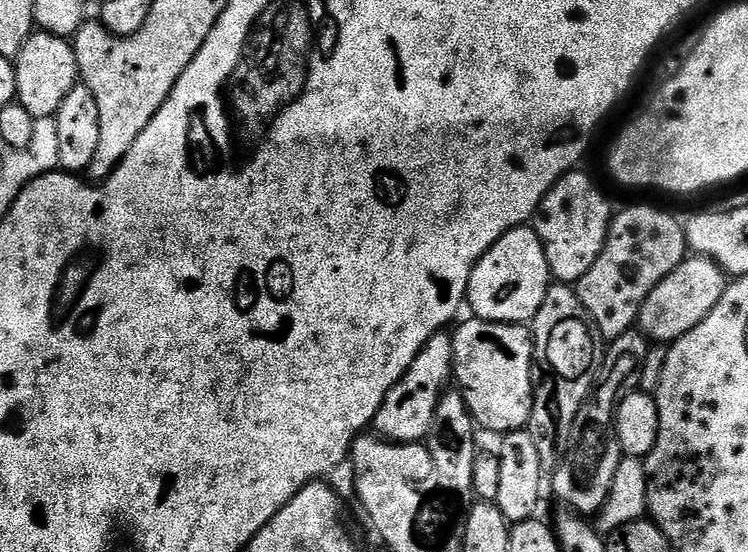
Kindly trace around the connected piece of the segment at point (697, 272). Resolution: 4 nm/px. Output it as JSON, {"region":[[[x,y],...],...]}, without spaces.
{"region":[[[689,255],[665,280],[658,282],[658,286],[654,286],[654,290],[646,298],[640,311],[639,331],[649,341],[659,342],[664,346],[671,344],[682,338],[682,334],[694,330],[694,326],[698,326],[698,322],[702,322],[702,318],[706,318],[706,314],[710,314],[710,310],[718,306],[729,283],[724,269],[719,268],[714,261],[706,256]]]}

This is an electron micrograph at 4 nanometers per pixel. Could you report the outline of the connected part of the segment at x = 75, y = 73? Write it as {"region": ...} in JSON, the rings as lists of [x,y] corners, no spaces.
{"region":[[[33,31],[32,37],[22,46],[14,61],[16,65],[16,100],[25,107],[34,120],[53,118],[66,102],[66,94],[74,90],[80,71],[75,47],[65,37],[49,32]]]}

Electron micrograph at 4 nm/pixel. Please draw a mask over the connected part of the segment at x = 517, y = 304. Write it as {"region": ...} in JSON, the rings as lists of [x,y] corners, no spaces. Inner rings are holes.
{"region":[[[521,226],[509,232],[492,245],[492,249],[474,266],[468,283],[467,307],[477,320],[493,324],[527,325],[538,314],[542,298],[546,298],[550,273],[546,250],[535,227]]]}

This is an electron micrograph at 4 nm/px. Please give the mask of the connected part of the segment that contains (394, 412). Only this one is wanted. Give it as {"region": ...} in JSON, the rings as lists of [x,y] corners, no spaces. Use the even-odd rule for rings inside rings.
{"region":[[[443,331],[434,338],[430,338],[430,342],[422,346],[418,358],[414,358],[410,370],[406,370],[406,374],[392,387],[390,394],[386,394],[374,421],[374,428],[377,428],[375,431],[383,439],[395,444],[421,443],[430,430],[434,410],[438,410],[438,402],[453,379],[453,362],[454,350],[451,335]]]}

